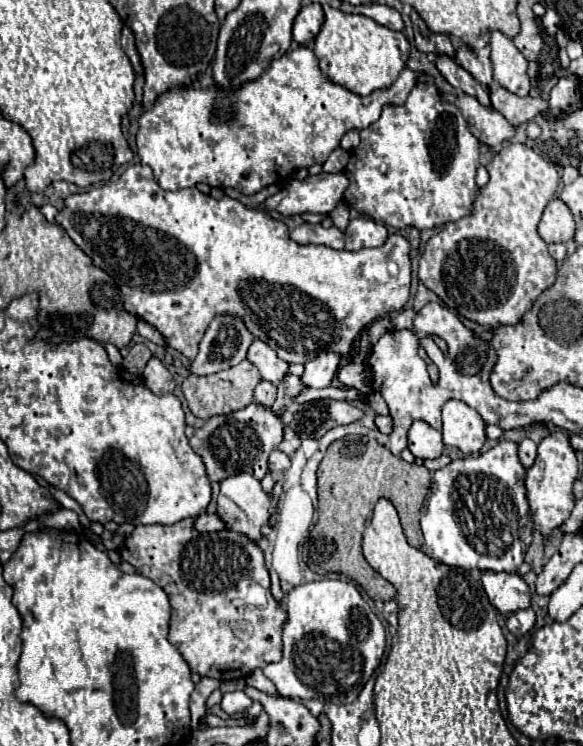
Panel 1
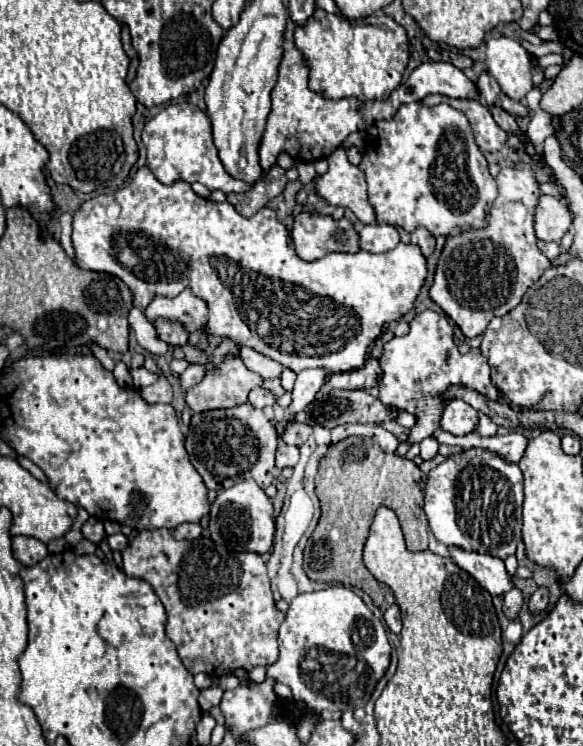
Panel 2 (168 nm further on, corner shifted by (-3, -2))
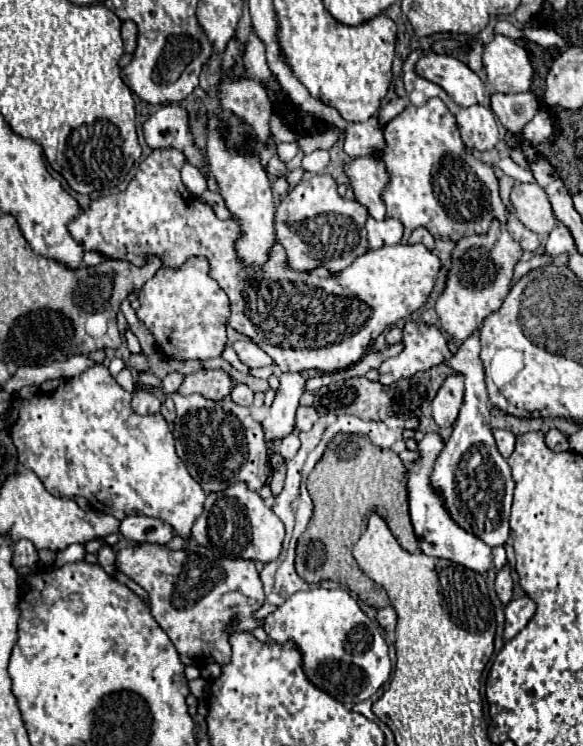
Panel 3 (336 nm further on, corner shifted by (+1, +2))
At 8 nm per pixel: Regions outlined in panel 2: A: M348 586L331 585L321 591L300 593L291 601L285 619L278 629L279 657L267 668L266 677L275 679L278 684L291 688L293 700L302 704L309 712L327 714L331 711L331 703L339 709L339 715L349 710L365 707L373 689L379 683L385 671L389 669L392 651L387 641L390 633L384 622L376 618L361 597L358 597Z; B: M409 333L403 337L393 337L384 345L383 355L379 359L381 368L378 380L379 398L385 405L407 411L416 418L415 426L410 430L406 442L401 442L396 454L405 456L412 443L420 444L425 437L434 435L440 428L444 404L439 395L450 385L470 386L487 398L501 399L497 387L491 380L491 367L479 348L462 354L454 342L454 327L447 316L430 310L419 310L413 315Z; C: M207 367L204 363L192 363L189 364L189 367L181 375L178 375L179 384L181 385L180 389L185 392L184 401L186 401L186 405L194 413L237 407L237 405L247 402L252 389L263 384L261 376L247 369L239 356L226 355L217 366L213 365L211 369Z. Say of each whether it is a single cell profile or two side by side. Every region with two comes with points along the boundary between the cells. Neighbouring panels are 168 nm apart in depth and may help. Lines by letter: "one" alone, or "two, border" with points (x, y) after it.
A: one
B: one
C: two, border (207, 368), (200, 380), (186, 392)

